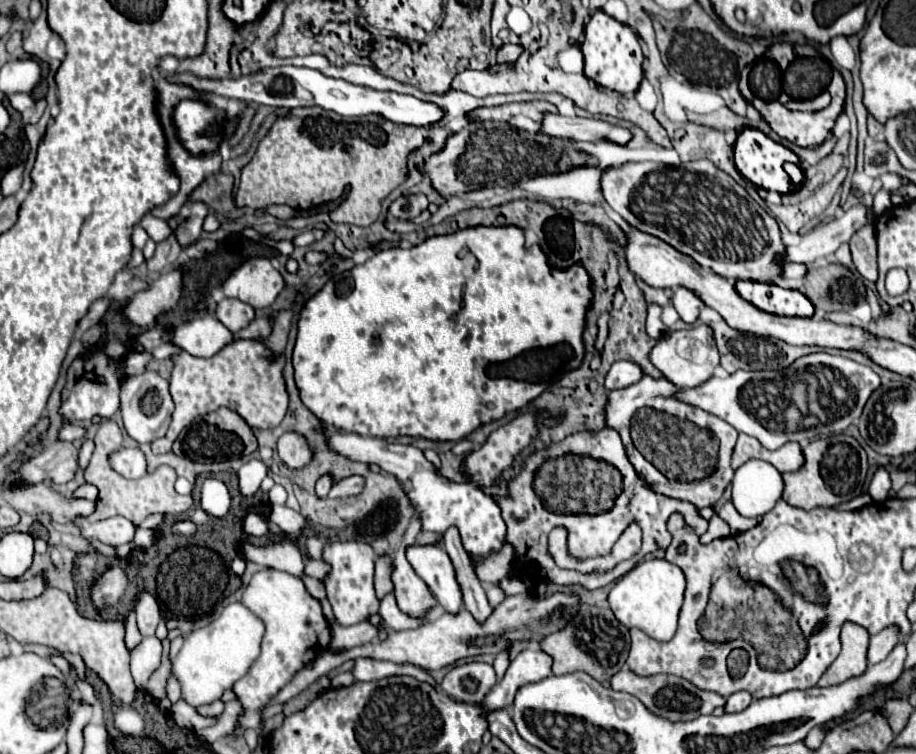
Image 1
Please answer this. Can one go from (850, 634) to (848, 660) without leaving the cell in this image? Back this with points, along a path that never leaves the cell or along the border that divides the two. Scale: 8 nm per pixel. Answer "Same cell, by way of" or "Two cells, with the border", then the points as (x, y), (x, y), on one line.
Same cell, by way of (854, 647)

